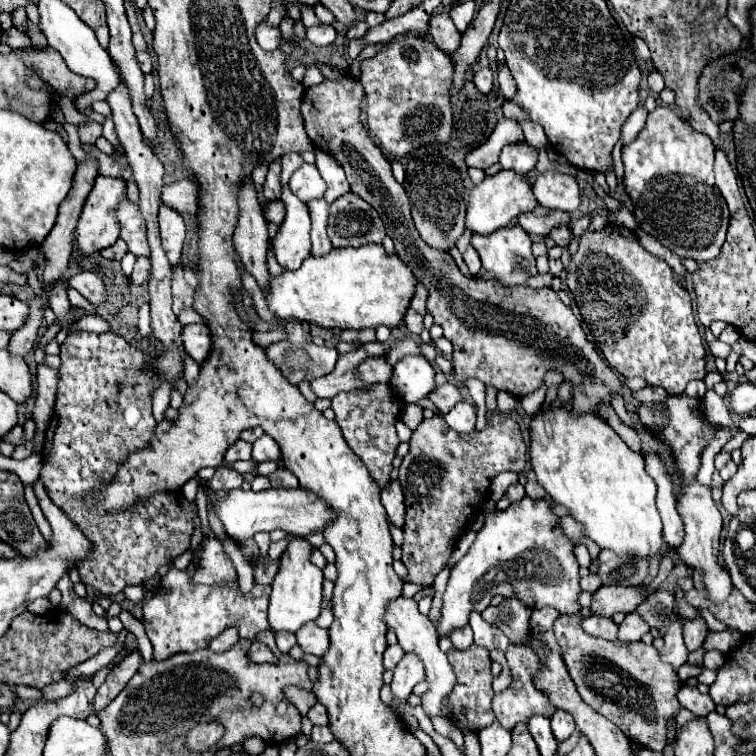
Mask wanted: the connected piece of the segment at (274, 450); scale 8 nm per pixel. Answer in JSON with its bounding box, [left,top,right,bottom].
[252,434,280,462]

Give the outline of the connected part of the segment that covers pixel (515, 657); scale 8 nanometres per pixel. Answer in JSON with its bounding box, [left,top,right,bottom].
[492,646,556,730]

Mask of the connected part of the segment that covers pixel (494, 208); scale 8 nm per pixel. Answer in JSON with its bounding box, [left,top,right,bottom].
[466,170,536,234]

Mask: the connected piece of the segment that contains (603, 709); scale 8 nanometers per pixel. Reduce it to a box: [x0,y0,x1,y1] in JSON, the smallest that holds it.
[556,614,682,750]

